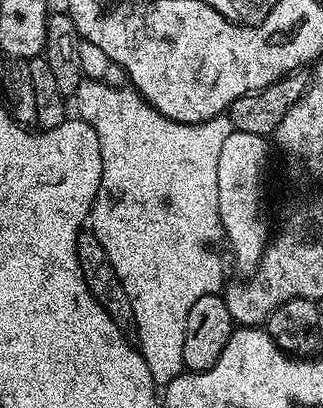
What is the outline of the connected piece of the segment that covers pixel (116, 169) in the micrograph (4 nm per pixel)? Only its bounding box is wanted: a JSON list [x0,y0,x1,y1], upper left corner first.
[73,78,233,386]

